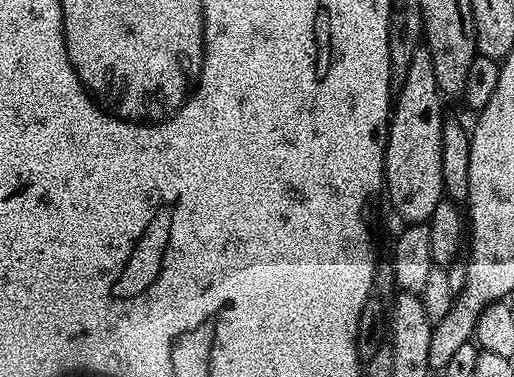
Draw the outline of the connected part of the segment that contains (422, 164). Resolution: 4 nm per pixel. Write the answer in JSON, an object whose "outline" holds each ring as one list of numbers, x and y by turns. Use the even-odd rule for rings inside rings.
{"outline":[[419,50,415,53,415,57,411,60,411,69,407,69,407,81,403,81,403,89,396,92,395,102,391,107,391,118,389,121,389,140,385,142,385,185,384,190,389,191,389,199,393,202,393,207,399,214,405,218,406,224,424,223,428,224,431,213,435,213,435,205,439,205,443,201,445,195,445,186,443,185,443,157,441,156,441,124,443,122,443,114,441,115,441,102,443,96,441,90,437,87,435,81,435,65,431,61,431,53,427,50]]}

